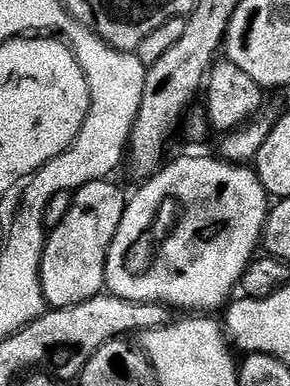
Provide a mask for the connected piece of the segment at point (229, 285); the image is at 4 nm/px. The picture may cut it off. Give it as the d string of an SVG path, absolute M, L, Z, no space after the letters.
M217 157L213 159L173 159L158 173L146 180L140 186L143 188L136 195L132 194L128 198L125 217L121 217L121 229L117 229L117 237L113 237L113 245L109 249L105 287L110 294L134 303L162 303L172 309L184 307L187 310L184 312L187 313L215 313L219 306L222 308L232 298L231 290L235 291L240 286L240 279L260 250L263 226L267 224L269 214L269 196L261 185L258 175L250 166L224 162Z

